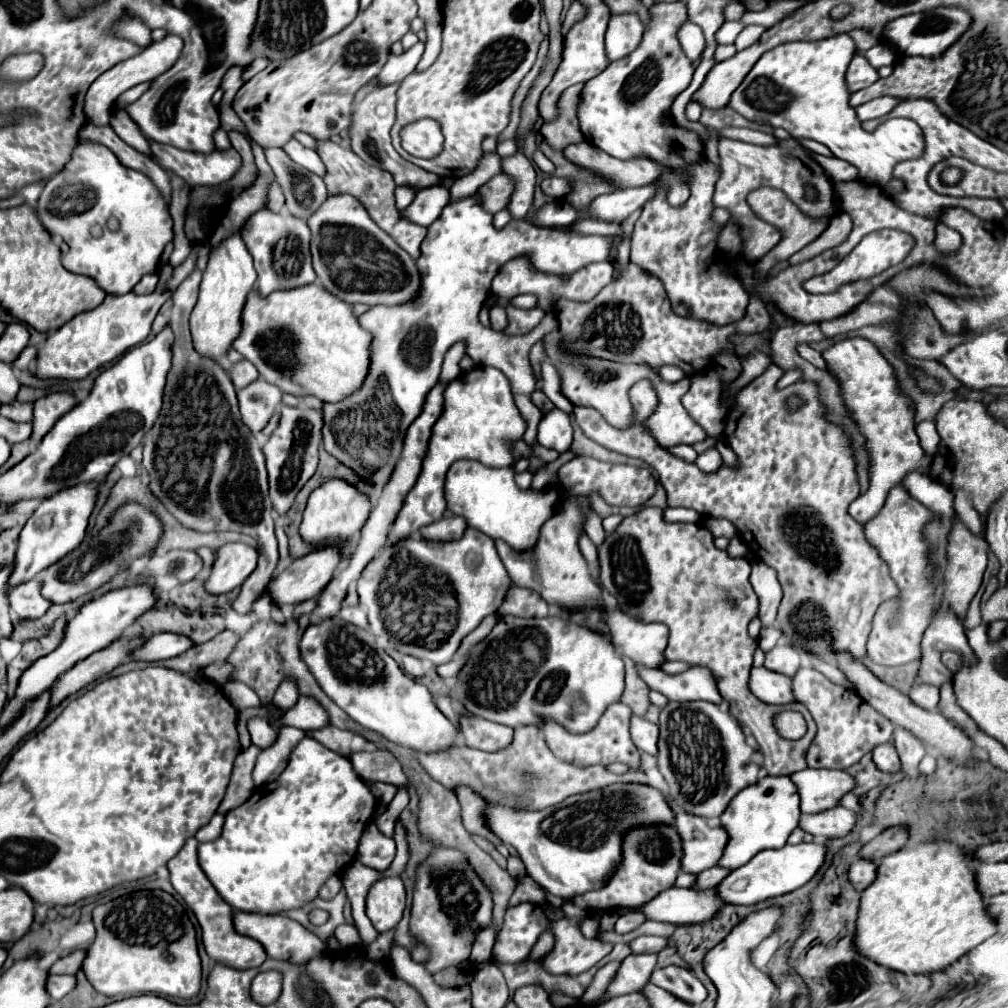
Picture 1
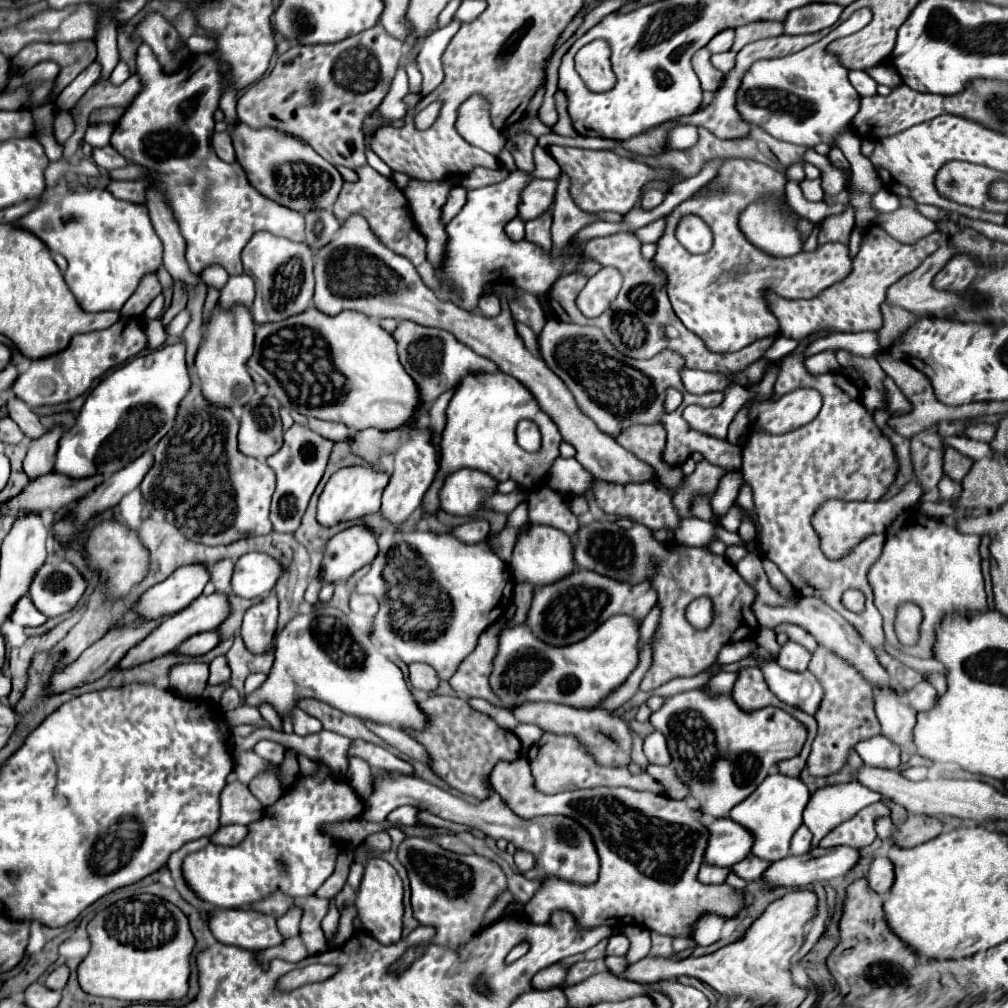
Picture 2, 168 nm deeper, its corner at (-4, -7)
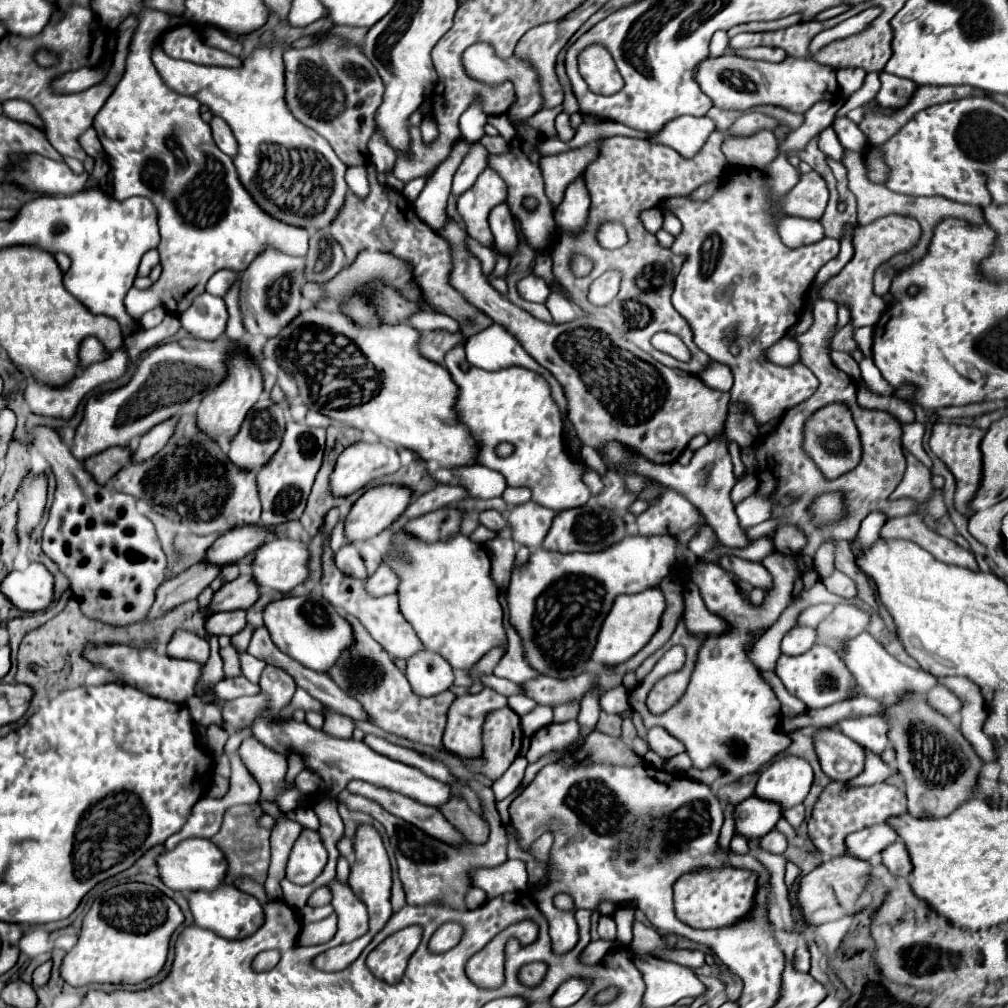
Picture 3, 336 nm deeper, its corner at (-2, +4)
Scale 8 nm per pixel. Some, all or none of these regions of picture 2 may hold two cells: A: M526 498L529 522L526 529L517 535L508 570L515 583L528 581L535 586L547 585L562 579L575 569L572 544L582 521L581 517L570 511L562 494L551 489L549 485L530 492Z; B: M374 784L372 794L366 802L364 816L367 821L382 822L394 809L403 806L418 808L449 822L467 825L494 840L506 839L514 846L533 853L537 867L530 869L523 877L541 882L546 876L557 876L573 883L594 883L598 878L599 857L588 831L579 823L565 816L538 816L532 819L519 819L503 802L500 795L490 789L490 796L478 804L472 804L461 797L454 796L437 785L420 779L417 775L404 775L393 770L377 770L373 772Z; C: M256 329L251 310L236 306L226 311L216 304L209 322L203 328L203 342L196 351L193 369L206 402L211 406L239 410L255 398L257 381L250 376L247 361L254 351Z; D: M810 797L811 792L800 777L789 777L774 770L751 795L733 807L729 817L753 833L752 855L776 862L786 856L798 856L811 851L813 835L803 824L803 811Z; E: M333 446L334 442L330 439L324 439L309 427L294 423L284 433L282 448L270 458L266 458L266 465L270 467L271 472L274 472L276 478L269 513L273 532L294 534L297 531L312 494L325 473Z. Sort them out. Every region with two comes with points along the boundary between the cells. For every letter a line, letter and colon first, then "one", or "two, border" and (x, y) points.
A: two, border (528, 523), (549, 524), (563, 530), (573, 539)
B: one
C: one
D: two, border (802, 824), (791, 836), (788, 850), (789, 855)
E: one

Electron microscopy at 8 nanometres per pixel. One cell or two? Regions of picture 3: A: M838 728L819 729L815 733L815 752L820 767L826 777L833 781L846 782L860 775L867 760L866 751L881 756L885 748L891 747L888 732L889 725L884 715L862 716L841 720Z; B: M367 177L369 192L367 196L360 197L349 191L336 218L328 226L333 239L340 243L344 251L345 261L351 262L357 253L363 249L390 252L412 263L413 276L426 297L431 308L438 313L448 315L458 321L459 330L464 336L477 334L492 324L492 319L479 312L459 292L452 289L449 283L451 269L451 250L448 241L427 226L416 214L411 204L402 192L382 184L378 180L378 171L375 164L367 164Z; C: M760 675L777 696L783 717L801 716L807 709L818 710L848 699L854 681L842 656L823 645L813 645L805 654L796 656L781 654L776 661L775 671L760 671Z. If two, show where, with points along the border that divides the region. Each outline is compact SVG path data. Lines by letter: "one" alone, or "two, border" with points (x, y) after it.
A: two, border (838, 727), (852, 739), (865, 751)
B: one
C: two, border (775, 671), (775, 675), (787, 690), (807, 708)

